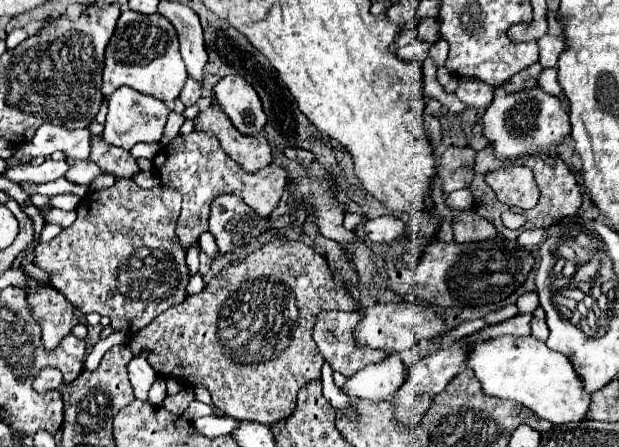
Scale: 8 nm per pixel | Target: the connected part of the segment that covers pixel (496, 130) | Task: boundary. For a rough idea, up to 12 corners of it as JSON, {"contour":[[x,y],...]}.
{"contour":[[545,90],[495,98],[483,116],[495,154],[557,154],[567,104]]}

